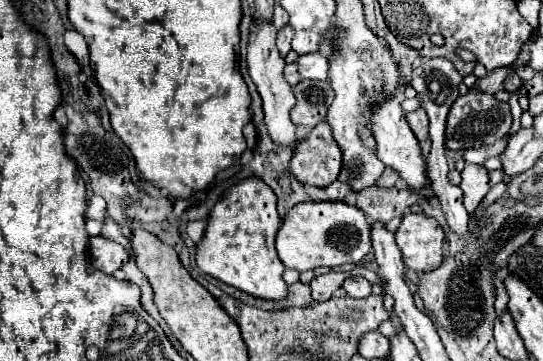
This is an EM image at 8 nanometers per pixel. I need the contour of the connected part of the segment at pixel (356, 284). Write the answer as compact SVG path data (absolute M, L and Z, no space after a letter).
M352 275L352 277L348 277L348 279L344 281L342 289L346 291L348 297L356 297L356 299L360 299L360 297L370 295L370 281L364 279L364 277L356 277L356 275Z

